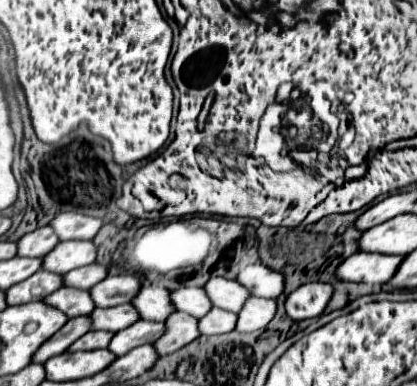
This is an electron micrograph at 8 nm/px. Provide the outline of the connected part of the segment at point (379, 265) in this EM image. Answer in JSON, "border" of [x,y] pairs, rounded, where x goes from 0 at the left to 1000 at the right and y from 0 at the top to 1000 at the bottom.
{"border":[[[854,653],[806,694],[801,715],[815,731],[921,736],[940,715],[940,699],[950,699],[954,679],[959,679],[959,663]]]}

